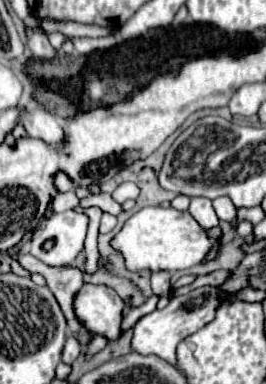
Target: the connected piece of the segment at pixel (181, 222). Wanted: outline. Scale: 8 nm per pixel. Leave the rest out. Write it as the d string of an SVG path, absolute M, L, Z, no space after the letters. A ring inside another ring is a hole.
M148 206L132 214L130 220L126 220L122 230L110 240L110 246L122 254L130 272L176 272L200 264L212 248L212 244L216 242L216 238L220 236L220 232L220 228L204 232L188 212L178 212L174 208L162 206Z

